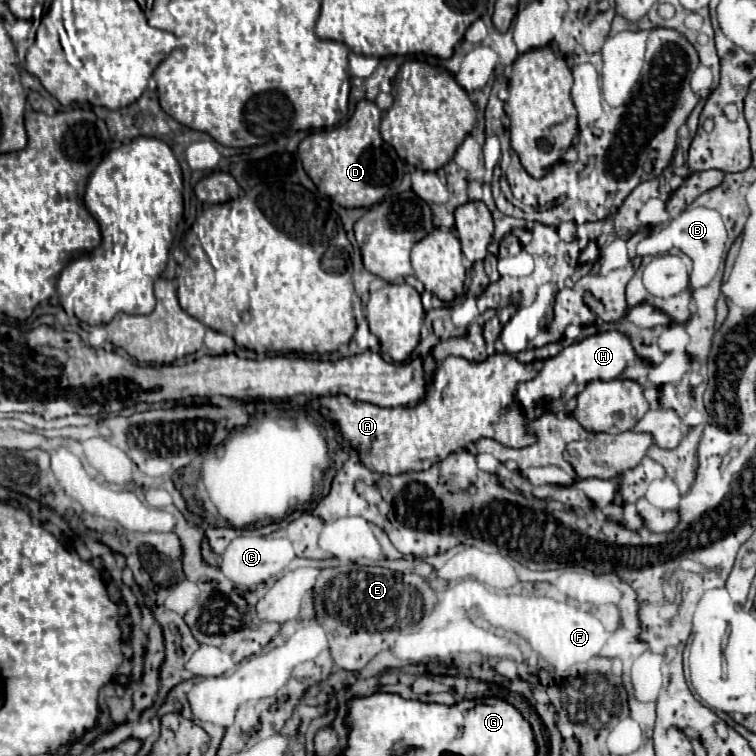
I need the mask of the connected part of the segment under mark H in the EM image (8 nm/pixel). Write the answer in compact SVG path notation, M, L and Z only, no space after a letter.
M618 331L596 333L578 343L572 343L564 347L562 351L558 351L558 355L546 359L540 373L534 379L520 383L520 387L516 387L516 401L522 405L520 411L524 411L524 417L528 421L540 419L544 411L556 411L556 413L566 411L566 403L572 397L576 397L586 387L586 383L596 381L596 379L612 381L634 359L636 359L636 353L628 337Z

